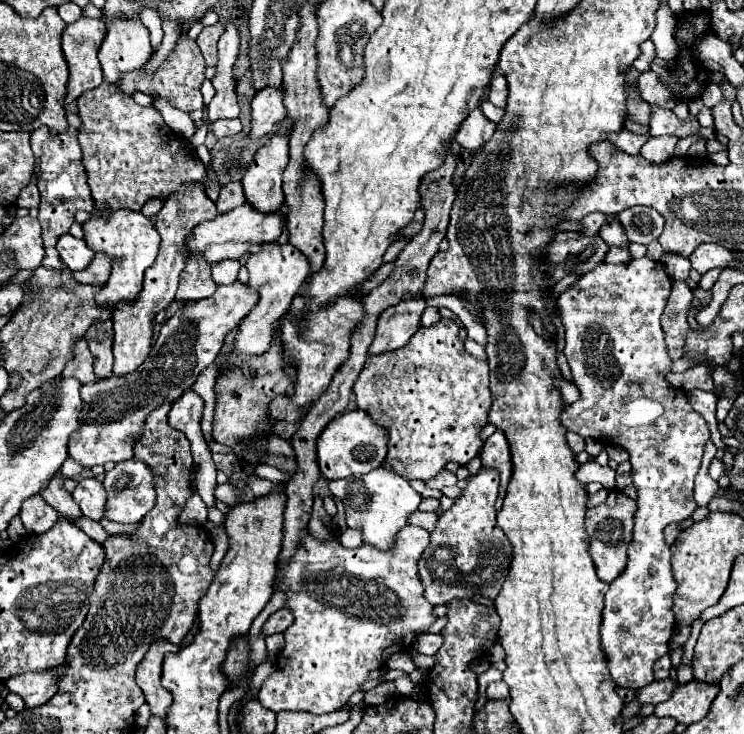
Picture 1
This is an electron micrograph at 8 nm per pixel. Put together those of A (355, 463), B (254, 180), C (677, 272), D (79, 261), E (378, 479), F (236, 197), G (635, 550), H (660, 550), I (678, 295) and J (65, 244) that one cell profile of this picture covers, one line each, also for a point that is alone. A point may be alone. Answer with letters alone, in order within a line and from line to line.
A
B
C
D J
E
F
G H
I

